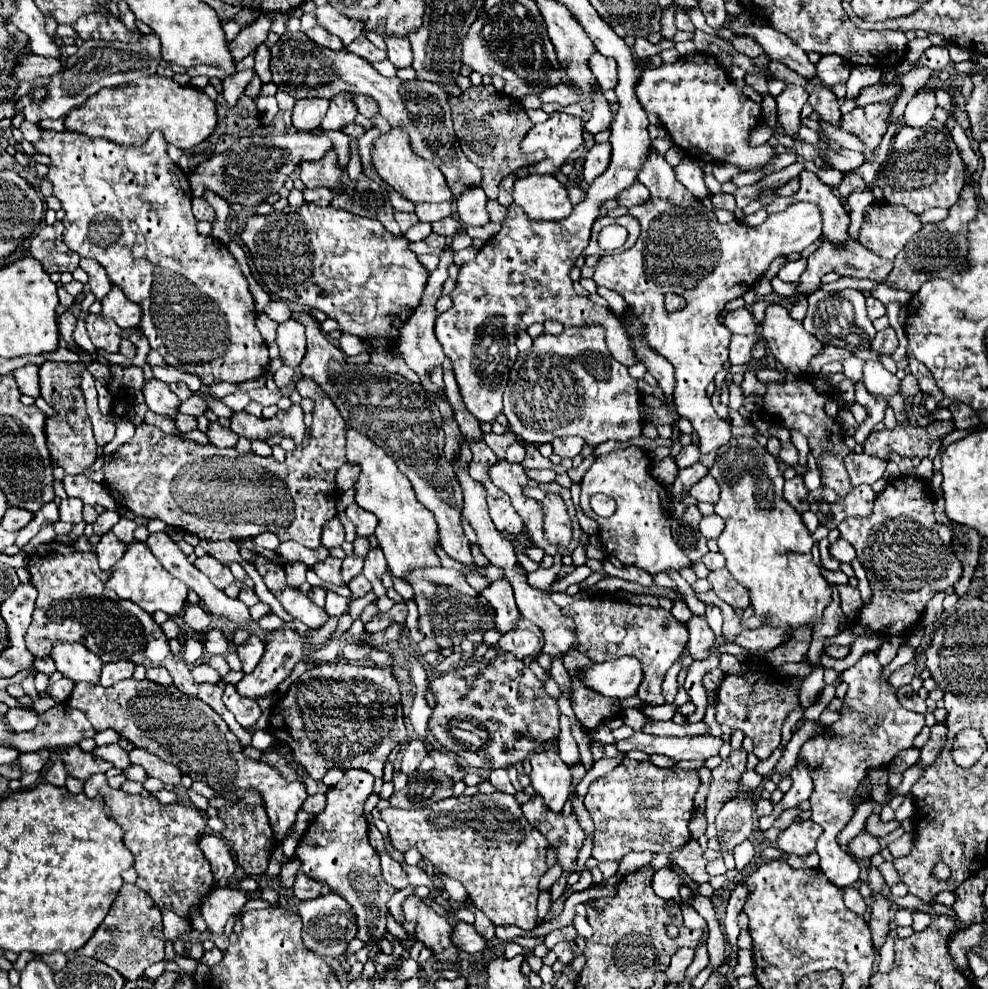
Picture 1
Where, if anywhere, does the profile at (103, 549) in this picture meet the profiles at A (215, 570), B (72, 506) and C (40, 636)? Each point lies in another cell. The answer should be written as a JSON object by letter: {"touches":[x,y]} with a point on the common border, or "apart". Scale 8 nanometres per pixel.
{"A":"apart","B":"apart","C":{"touches":[99,563]}}

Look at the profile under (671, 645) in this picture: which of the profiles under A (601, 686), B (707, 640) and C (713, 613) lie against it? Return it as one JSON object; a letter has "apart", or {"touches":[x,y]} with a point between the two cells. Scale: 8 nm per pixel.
{"A":{"touches":[631,656]},"B":{"touches":[688,634]},"C":"apart"}

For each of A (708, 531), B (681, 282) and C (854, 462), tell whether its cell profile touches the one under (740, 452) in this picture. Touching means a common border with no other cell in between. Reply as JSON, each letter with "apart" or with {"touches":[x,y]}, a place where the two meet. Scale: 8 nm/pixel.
{"A":{"touches":[724,524]},"B":{"touches":[725,443]},"C":"apart"}

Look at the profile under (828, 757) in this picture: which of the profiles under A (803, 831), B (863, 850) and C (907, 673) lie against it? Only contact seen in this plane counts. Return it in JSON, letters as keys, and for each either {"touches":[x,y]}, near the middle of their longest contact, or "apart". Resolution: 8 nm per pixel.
{"A":{"touches":[821,833]},"B":{"touches":[851,855]},"C":{"touches":[892,684]}}

